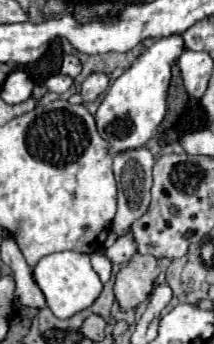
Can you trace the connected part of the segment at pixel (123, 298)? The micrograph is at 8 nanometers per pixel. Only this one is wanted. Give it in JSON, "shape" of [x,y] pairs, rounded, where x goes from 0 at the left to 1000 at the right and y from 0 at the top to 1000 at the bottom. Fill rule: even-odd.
{"shape":[[[617,741],[607,759],[542,799],[533,852],[561,892],[626,898],[645,881],[664,881],[701,858],[738,799],[748,776],[710,741]]]}

